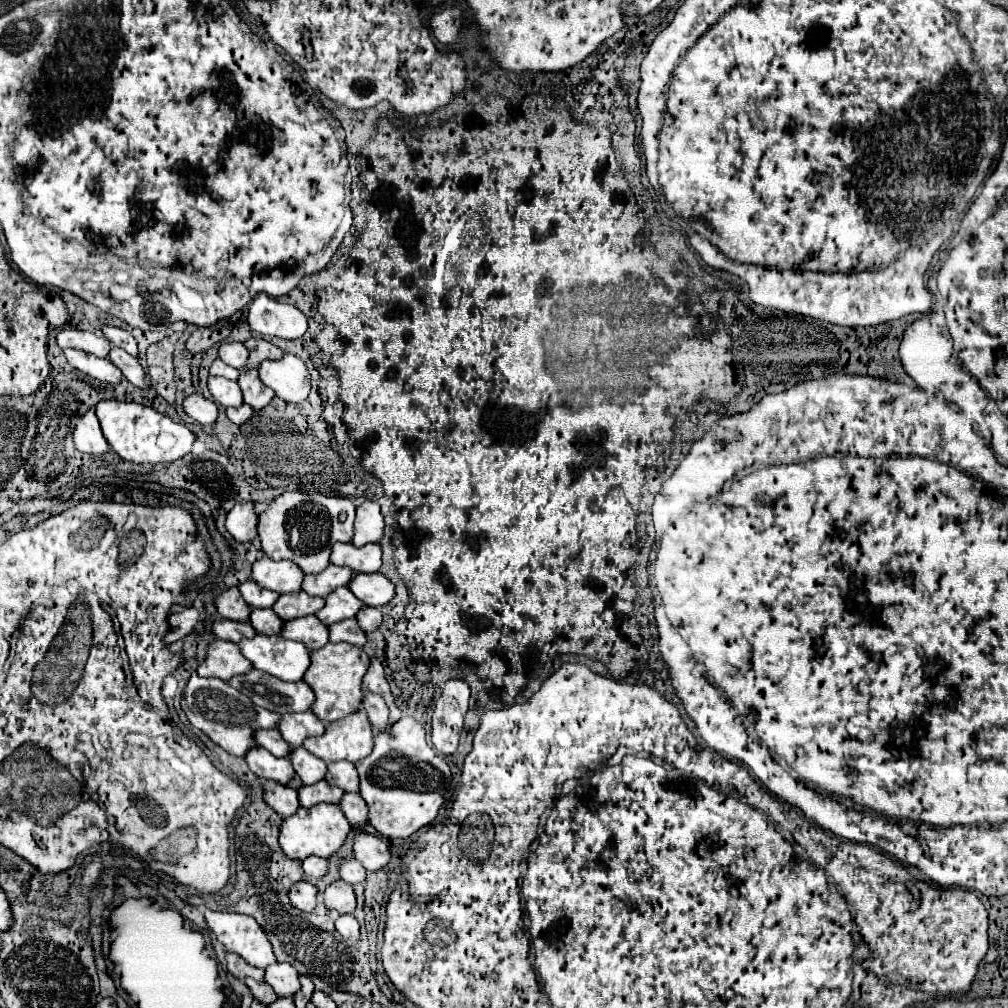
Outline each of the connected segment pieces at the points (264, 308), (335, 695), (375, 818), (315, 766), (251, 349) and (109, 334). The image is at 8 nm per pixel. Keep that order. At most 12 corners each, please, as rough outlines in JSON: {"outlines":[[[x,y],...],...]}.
{"outlines":[[[266,294],[250,304],[248,324],[262,336],[302,338],[308,320]],[[358,646],[310,652],[310,710],[330,724],[362,704],[370,658]],[[400,718],[354,766],[368,824],[408,838],[452,780],[424,726]],[[304,746],[292,748],[288,760],[304,784],[326,776],[326,764]],[[250,338],[248,362],[242,370],[254,370],[264,360],[280,360],[284,354],[264,338]],[[104,326],[102,334],[118,348],[138,356],[136,340],[130,332]]]}

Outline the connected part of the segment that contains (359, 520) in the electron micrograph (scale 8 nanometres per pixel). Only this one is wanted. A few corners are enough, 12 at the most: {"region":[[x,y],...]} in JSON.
{"region":[[366,500],[356,508],[354,546],[380,542],[384,516],[380,504]]}

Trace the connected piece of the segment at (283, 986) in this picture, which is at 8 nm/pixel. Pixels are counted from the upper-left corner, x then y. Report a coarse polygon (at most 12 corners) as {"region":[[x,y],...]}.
{"region":[[288,962],[266,968],[264,980],[278,996],[298,992],[298,972]]}

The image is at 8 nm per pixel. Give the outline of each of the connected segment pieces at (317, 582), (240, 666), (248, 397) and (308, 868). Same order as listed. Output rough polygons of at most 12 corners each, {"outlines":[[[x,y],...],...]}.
{"outlines":[[[330,564],[318,574],[306,574],[302,590],[310,596],[328,596],[348,586],[354,572]],[[212,640],[198,676],[230,680],[252,664],[234,642]],[[242,372],[238,384],[244,404],[254,412],[274,398],[258,372]],[[318,856],[302,860],[310,878],[320,878],[328,870],[328,860]]]}

